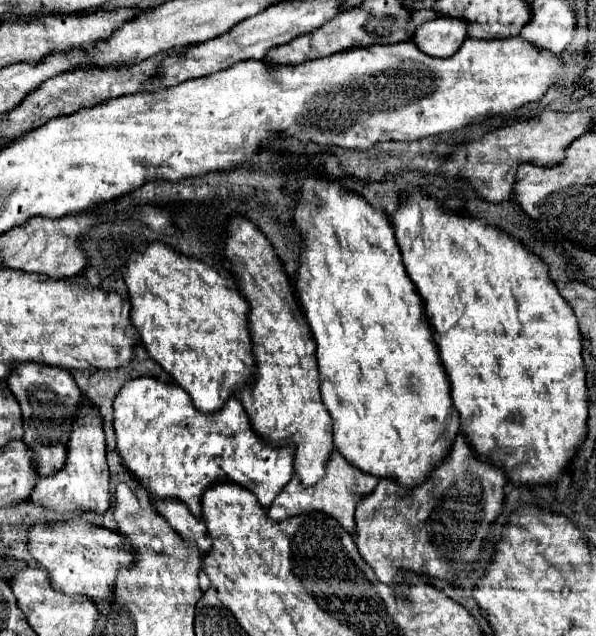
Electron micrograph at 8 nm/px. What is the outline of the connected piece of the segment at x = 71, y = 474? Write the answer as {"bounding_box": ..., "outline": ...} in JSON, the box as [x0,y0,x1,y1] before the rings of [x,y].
{"bounding_box":[32,397,110,513],"outline":[[[82,397],[82,407],[78,407],[78,419],[70,433],[66,467],[54,477],[40,479],[32,491],[32,503],[50,511],[96,511],[106,513],[110,507],[110,473],[106,465],[106,439],[102,429],[102,417],[92,407],[88,397]]]}

